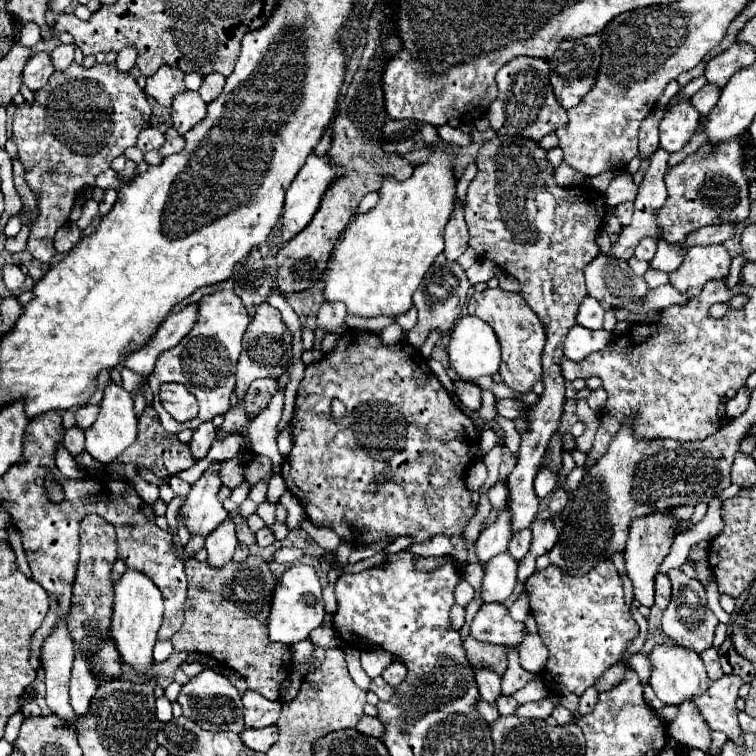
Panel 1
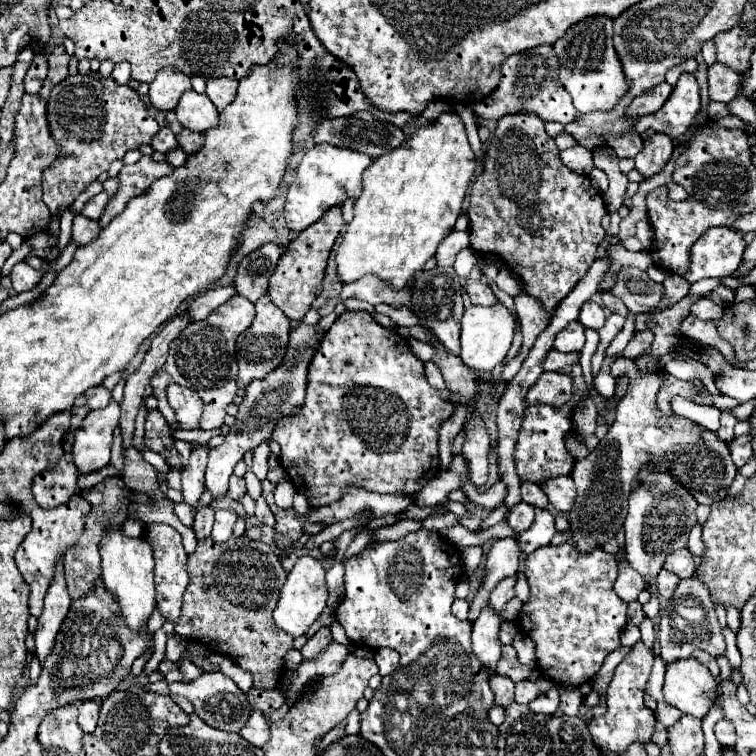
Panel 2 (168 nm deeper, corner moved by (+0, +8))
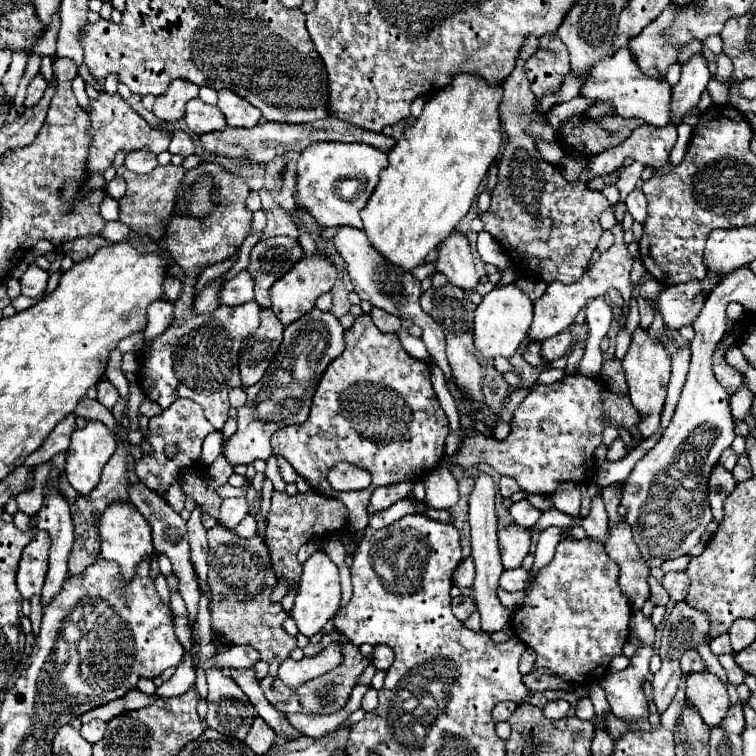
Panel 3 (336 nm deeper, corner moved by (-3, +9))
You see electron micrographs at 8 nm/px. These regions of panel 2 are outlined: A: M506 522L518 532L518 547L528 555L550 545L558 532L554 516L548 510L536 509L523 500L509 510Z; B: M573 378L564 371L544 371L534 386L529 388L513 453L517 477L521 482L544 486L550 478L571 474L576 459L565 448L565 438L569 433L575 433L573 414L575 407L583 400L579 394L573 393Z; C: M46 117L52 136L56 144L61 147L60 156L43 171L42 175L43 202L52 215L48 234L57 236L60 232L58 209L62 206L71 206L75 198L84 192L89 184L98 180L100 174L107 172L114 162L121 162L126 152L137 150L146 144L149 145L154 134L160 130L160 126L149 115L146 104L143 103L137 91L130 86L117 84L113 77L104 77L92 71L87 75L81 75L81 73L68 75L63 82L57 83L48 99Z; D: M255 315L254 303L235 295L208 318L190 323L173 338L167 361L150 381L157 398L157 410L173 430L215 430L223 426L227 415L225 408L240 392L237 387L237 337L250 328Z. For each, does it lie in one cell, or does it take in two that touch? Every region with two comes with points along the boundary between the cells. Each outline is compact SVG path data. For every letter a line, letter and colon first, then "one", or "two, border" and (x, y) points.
A: two, border (535, 508), (534, 520), (529, 527), (518, 535)
B: two, border (573, 394), (561, 405), (550, 405), (542, 402), (526, 405)
C: one
D: two, border (200, 427), (202, 401), (193, 389), (172, 383), (166, 389), (165, 395), (177, 428)

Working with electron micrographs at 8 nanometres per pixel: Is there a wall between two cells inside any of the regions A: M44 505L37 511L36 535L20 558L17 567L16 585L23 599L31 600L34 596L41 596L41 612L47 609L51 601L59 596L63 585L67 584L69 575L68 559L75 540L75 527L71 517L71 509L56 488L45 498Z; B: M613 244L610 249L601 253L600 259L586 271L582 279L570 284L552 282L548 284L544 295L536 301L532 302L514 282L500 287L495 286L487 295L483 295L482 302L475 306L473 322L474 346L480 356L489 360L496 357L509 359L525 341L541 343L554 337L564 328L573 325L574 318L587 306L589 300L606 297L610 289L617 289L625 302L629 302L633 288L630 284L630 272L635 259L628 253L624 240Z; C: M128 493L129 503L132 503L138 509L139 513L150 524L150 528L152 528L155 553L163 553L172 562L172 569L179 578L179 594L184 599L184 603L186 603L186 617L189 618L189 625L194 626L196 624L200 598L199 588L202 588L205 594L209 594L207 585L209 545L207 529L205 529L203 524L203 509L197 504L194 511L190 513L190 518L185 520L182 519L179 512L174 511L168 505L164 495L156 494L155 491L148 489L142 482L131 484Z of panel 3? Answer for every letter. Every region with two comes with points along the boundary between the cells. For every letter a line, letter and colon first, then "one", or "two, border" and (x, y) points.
A: two, border (39, 530), (45, 530), (50, 537), (48, 565), (40, 591), (41, 595)
B: two, border (533, 302), (532, 320), (525, 334), (526, 340)
C: two, border (187, 520), (186, 530), (190, 559), (199, 587)

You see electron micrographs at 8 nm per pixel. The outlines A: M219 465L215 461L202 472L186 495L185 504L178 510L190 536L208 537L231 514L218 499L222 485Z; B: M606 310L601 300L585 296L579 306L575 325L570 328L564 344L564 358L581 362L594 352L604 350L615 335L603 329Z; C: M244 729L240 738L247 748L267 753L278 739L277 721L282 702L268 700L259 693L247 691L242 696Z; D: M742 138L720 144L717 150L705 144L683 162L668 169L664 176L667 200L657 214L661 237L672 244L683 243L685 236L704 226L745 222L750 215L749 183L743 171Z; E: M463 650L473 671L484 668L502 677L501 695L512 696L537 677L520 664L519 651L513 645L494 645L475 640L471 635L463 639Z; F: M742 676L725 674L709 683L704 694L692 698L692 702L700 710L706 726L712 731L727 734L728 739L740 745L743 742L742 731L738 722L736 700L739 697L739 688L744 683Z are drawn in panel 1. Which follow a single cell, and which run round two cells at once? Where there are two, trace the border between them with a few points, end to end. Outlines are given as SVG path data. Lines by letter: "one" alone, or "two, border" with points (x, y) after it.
A: one
B: two, border (575, 323), (591, 329), (602, 329)
C: two, border (275, 724), (270, 723), (264, 727), (244, 729)
D: one
E: two, border (515, 649), (513, 648), (507, 653), (506, 669), (502, 673), (502, 677)
F: one

